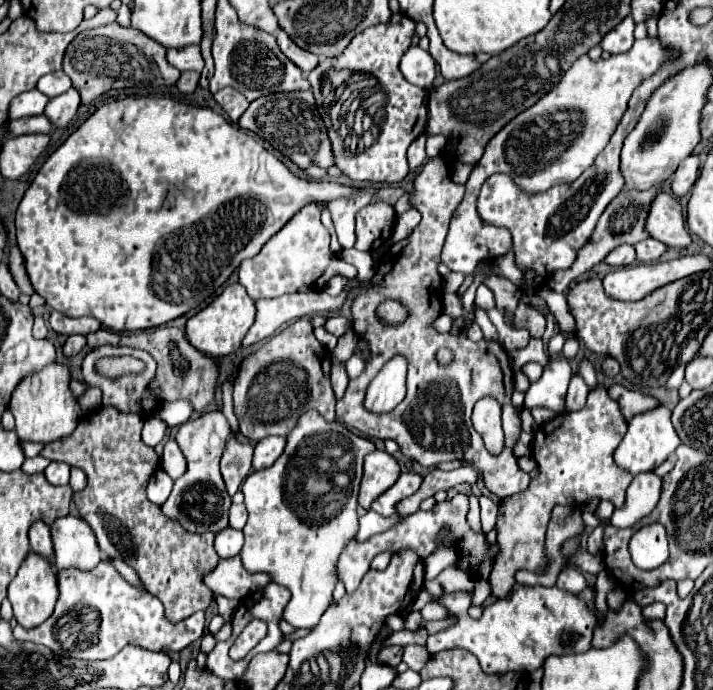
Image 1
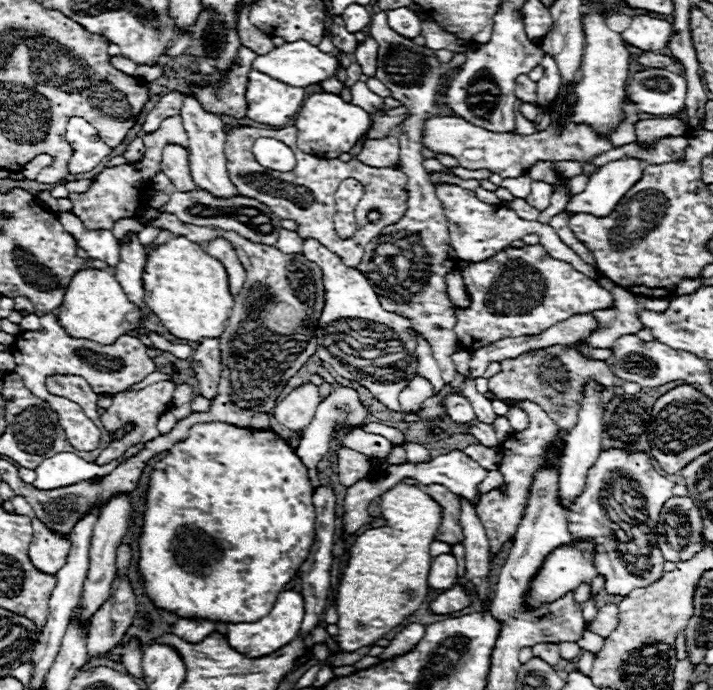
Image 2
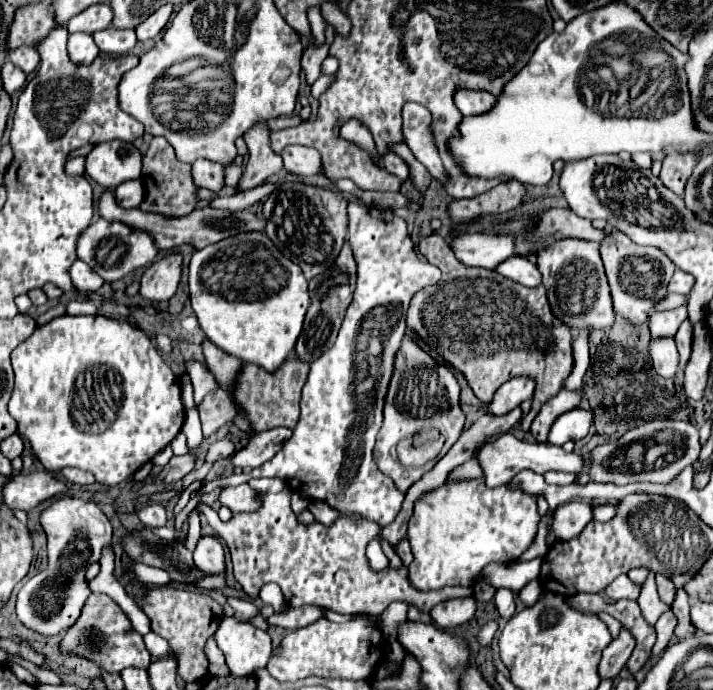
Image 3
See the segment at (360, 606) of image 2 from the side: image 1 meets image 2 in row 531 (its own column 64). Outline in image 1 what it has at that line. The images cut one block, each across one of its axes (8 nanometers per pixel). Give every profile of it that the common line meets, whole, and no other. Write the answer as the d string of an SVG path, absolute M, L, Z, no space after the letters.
M50 364L44 370L26 376L14 390L10 400L10 412L16 418L16 434L20 440L50 444L58 438L66 438L74 432L82 418L82 410L68 388L70 372L66 366Z

